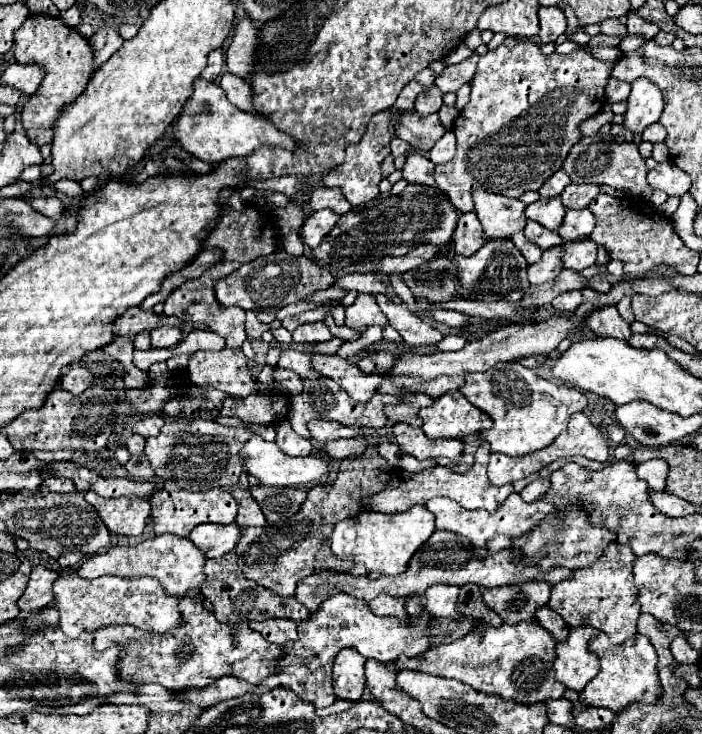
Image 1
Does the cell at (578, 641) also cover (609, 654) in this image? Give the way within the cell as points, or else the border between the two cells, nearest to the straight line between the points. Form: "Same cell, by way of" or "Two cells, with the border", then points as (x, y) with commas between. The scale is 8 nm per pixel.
Two cells, with the border (579, 694), (599, 673), (600, 659), (598, 659), (596, 653), (592, 653), (589, 650), (588, 645), (593, 638), (596, 638), (599, 632)

